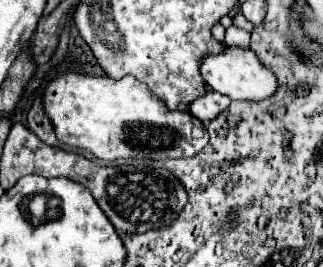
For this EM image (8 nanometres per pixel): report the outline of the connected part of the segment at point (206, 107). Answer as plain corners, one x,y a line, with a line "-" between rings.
207,89
203,97
195,99
195,101
189,105
189,111
191,111
197,119
201,119
203,123
207,123
207,121
215,119
221,111
225,111
229,103
231,103
231,101
229,101
227,97
223,97
221,93
215,93
213,89

